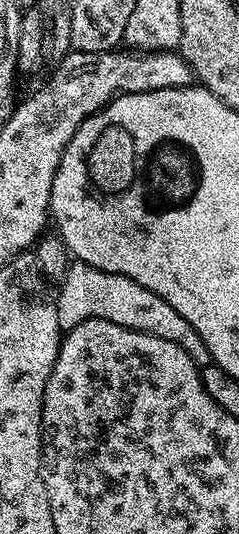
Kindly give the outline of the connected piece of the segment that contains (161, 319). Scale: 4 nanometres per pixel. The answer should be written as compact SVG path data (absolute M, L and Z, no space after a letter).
M76 261L70 262L69 268L64 278L59 281L61 289L55 293L55 302L57 304L57 320L61 326L62 332L75 329L88 319L102 319L111 321L115 325L123 325L132 331L142 331L151 333L155 337L163 337L167 341L175 341L195 361L197 366L207 367L213 363L211 353L203 341L203 337L197 335L163 297L151 293L151 289L143 289L131 277L123 277L119 273L107 273L103 269L95 269L86 263Z

